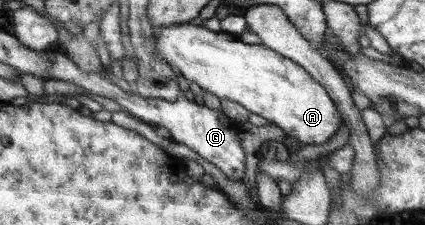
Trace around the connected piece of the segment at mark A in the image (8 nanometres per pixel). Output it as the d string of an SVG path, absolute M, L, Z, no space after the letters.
M191 23L164 25L155 30L153 28L150 42L153 43L156 54L188 82L196 82L202 90L212 92L218 98L228 98L232 102L238 102L250 113L263 116L268 122L280 126L282 131L292 139L304 142L304 144L324 144L341 126L340 122L343 118L326 89L315 78L312 78L303 66L292 62L267 46L247 44L237 35L214 32L206 26Z

